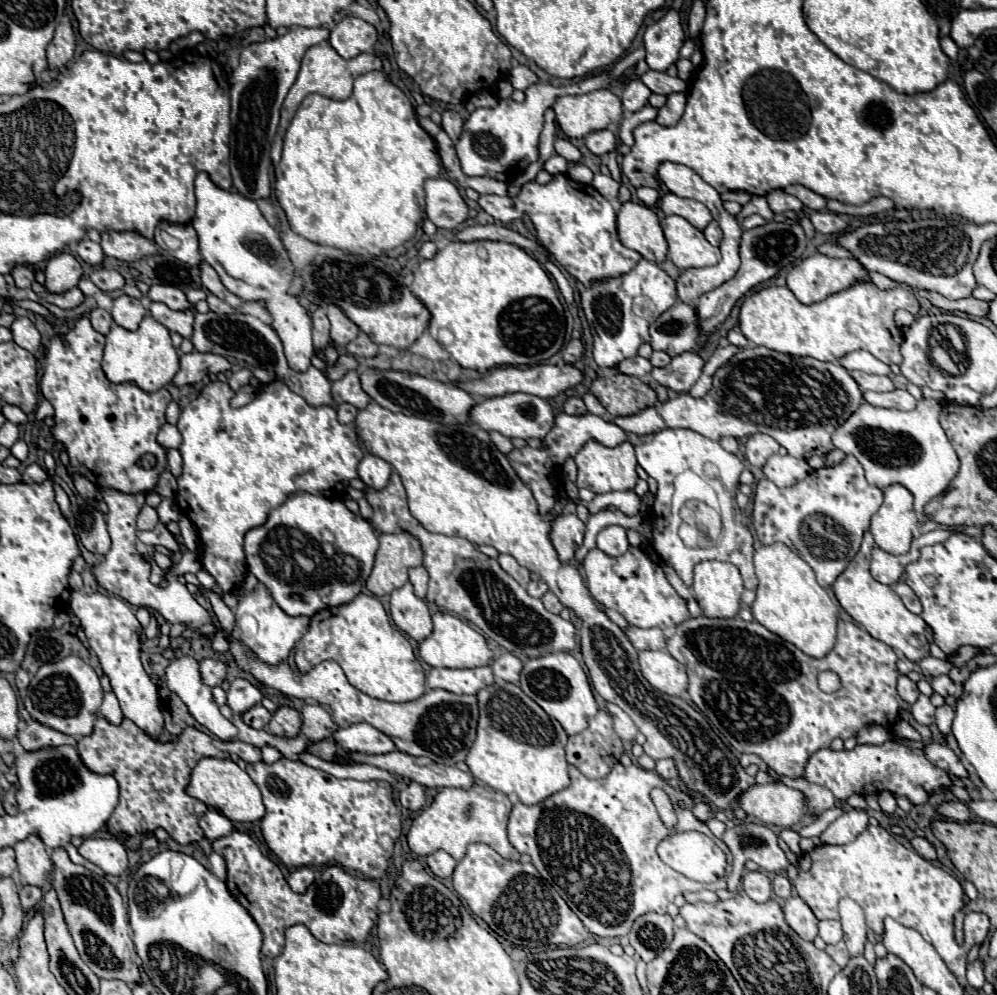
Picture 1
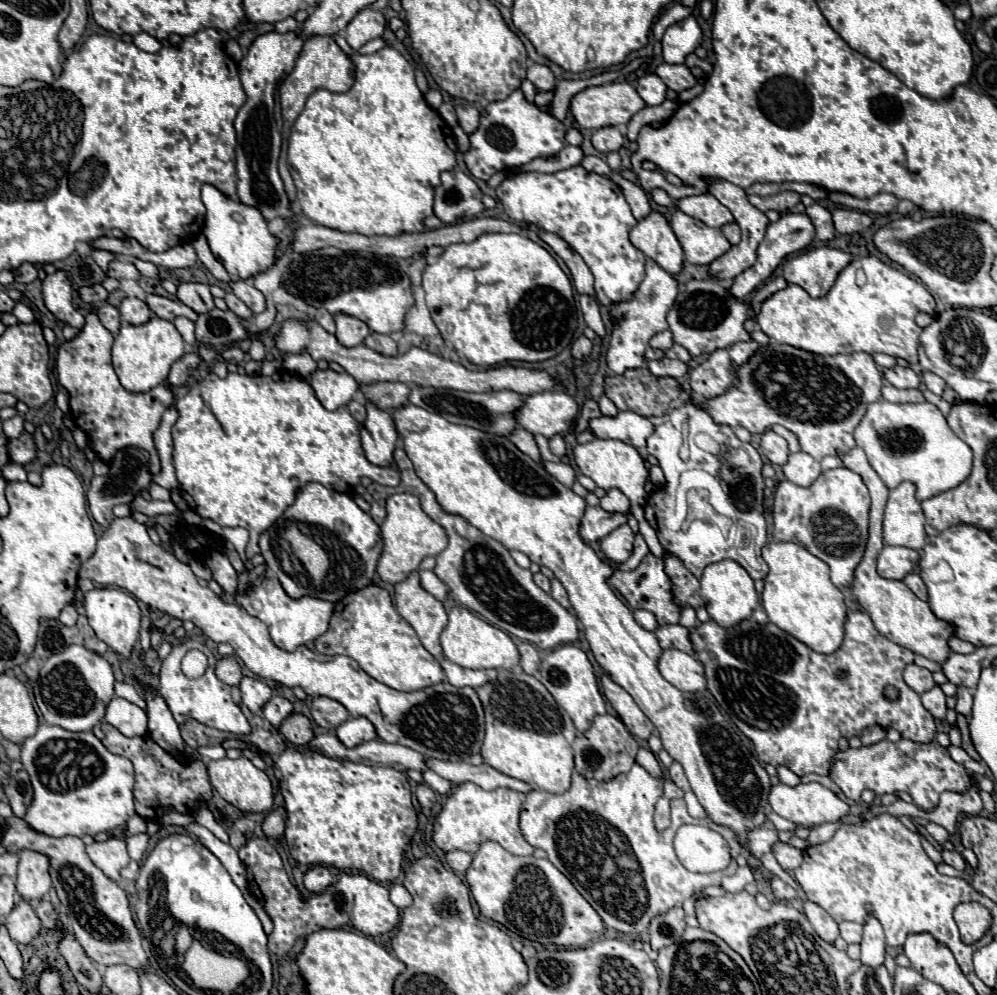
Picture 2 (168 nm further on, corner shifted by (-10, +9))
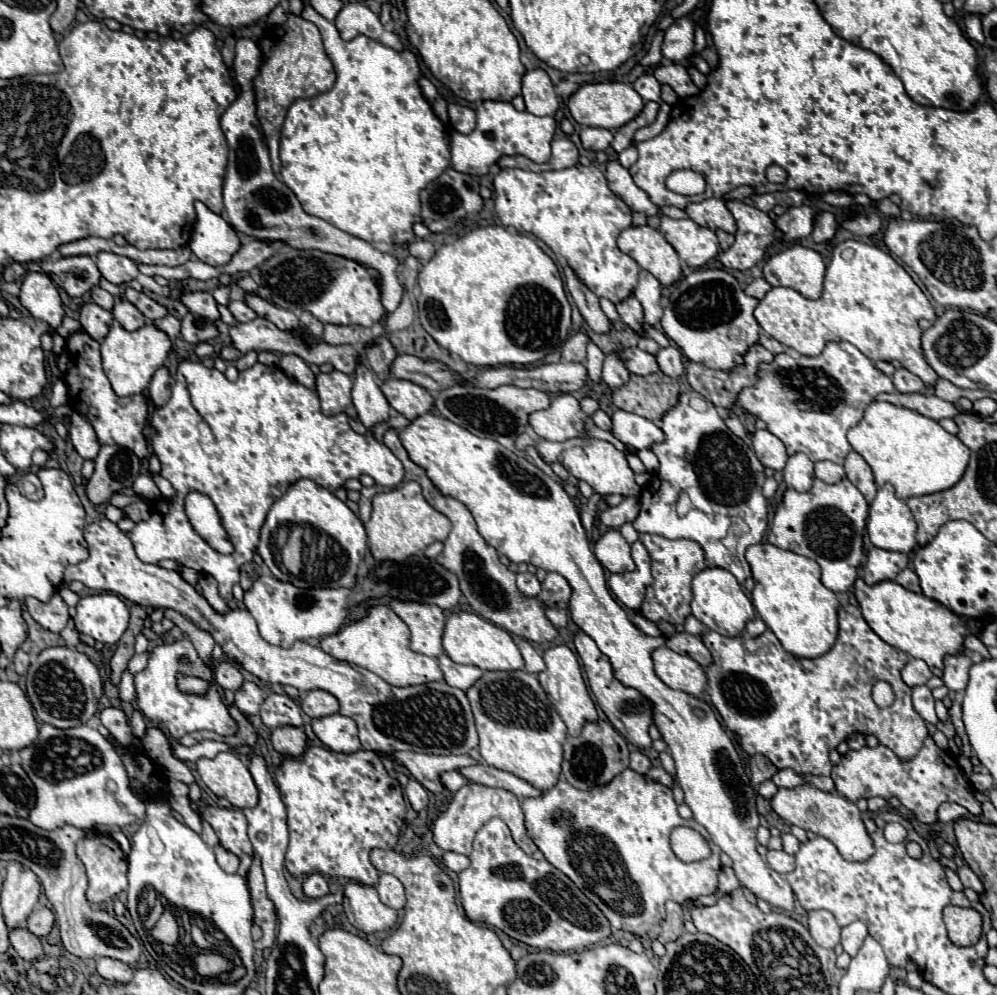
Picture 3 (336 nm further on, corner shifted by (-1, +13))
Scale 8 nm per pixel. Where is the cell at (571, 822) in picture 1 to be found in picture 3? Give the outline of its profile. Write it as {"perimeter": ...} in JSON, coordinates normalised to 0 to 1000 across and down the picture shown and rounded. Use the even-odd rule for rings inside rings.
{"perimeter":[[[627,773],[627,775],[621,777],[613,787],[609,787],[609,789],[605,789],[605,791],[593,791],[593,795],[577,793],[577,791],[573,791],[573,789],[563,781],[561,787],[559,787],[555,793],[547,795],[543,801],[529,801],[529,803],[525,803],[525,805],[523,805],[523,813],[525,813],[525,817],[527,817],[529,841],[539,849],[539,853],[547,859],[547,863],[549,863],[555,871],[559,871],[563,877],[567,877],[567,879],[569,879],[569,881],[571,881],[571,883],[605,916],[605,920],[611,924],[613,932],[617,932],[617,934],[625,934],[625,936],[631,936],[631,938],[643,942],[643,940],[647,940],[655,930],[661,930],[661,928],[665,926],[665,922],[667,922],[667,908],[669,908],[669,906],[679,906],[679,908],[683,908],[683,906],[687,906],[687,904],[695,904],[695,902],[701,902],[701,899],[713,899],[713,897],[717,897],[717,893],[719,893],[719,875],[721,875],[721,871],[723,871],[723,869],[721,869],[723,853],[721,853],[715,845],[711,845],[713,841],[711,841],[711,837],[709,837],[709,833],[707,833],[705,829],[701,829],[697,823],[685,823],[685,821],[681,821],[681,817],[679,817],[679,807],[677,807],[675,797],[673,797],[671,791],[667,791],[667,789],[663,789],[663,787],[649,787],[649,783],[645,783],[645,779],[639,777],[639,775]],[[679,829],[689,829],[689,831],[699,833],[699,835],[711,845],[715,859],[713,859],[711,863],[701,865],[701,867],[691,867],[691,869],[689,869],[689,867],[683,867],[683,865],[677,861],[677,857],[673,855],[673,849],[671,849],[671,837],[673,837],[673,833],[679,831]]]}

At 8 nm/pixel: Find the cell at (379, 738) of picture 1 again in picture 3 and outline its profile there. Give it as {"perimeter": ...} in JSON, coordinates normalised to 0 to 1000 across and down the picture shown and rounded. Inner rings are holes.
{"perimeter":[[[342,717],[314,723],[312,729],[316,739],[322,743],[322,747],[326,747],[330,753],[338,757],[354,757],[362,753],[356,725]]]}

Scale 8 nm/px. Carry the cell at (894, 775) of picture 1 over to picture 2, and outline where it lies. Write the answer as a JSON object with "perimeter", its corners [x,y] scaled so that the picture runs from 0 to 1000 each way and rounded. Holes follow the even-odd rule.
{"perimeter":[[[887,743],[873,751],[841,755],[832,781],[855,805],[863,805],[863,797],[867,793],[873,793],[879,799],[909,795],[927,815],[935,815],[941,809],[943,797],[947,795],[969,797],[973,793],[973,781],[969,773],[955,765],[951,753],[937,747],[923,749],[909,743],[903,743],[901,747],[893,747]]]}

